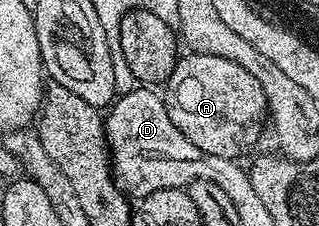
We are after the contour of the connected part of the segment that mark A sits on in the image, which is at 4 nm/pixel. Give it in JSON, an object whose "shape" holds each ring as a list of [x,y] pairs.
{"shape":[[[186,52],[163,86],[167,114],[179,131],[210,155],[241,159],[267,129],[269,104],[259,79],[231,59]]]}

